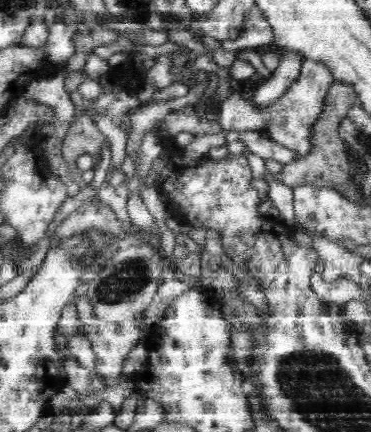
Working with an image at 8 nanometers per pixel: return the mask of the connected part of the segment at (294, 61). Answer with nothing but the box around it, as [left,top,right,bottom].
[250,52,302,111]

